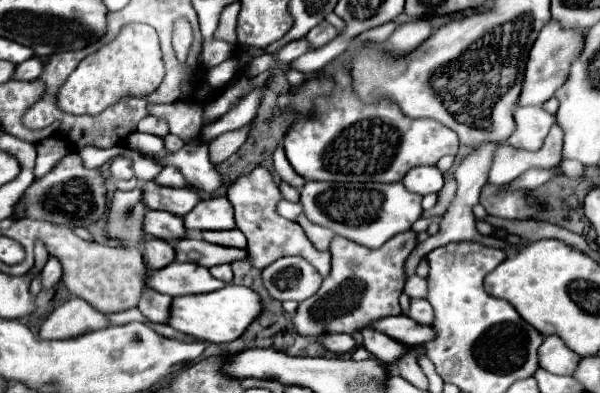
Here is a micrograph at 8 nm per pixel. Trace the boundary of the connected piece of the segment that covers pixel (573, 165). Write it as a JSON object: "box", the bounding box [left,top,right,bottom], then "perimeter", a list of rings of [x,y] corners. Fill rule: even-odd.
{"box":[560,160,584,178],"perimeter":[[[576,160],[562,161],[560,168],[570,178],[582,178],[584,176],[584,166]]]}

